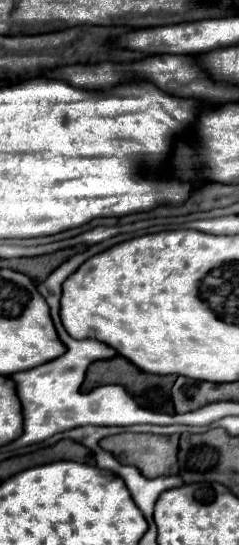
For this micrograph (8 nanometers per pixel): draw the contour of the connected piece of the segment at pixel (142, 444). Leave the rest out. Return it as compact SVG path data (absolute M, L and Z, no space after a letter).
M119 433L101 439L101 447L119 459L119 463L135 465L145 477L171 475L171 469L177 465L177 439L167 435L143 435L143 433Z

